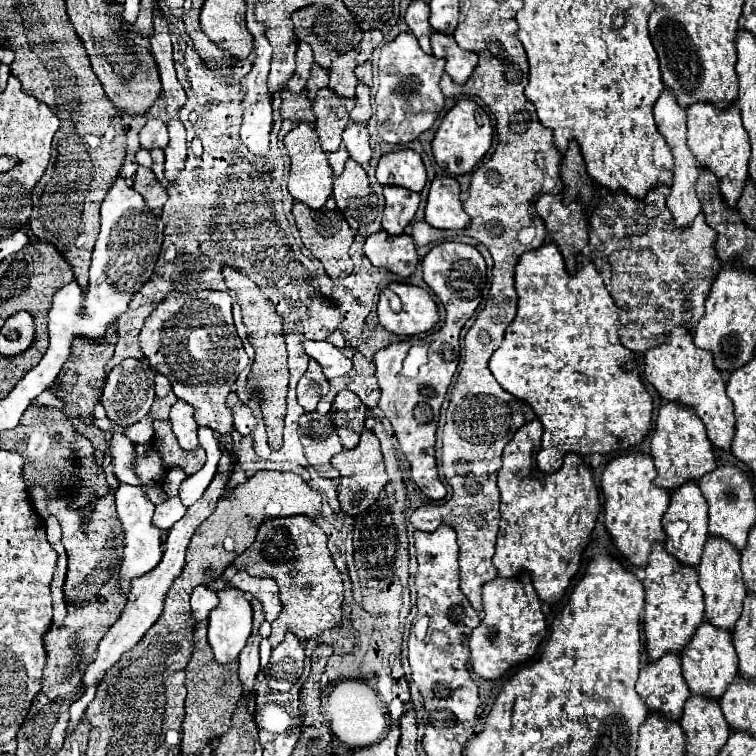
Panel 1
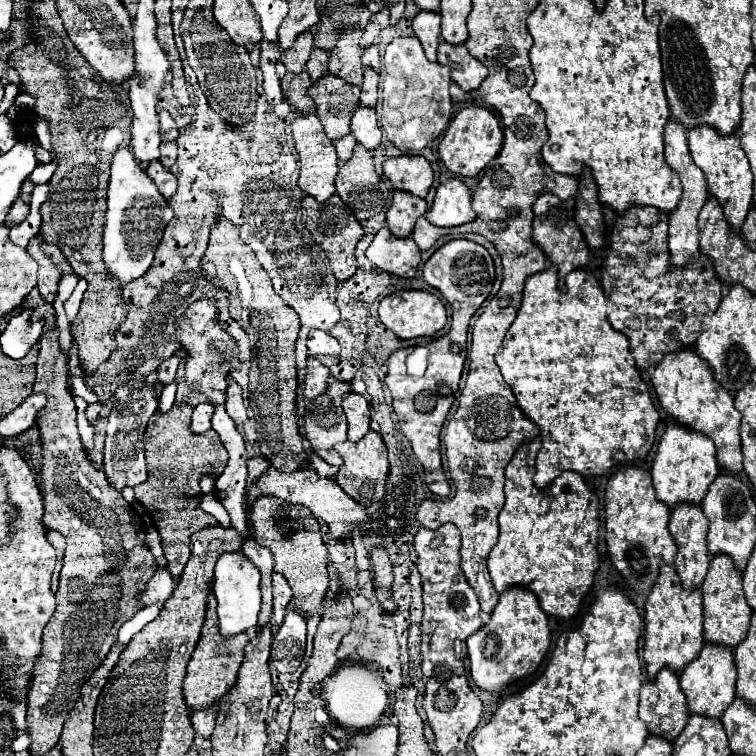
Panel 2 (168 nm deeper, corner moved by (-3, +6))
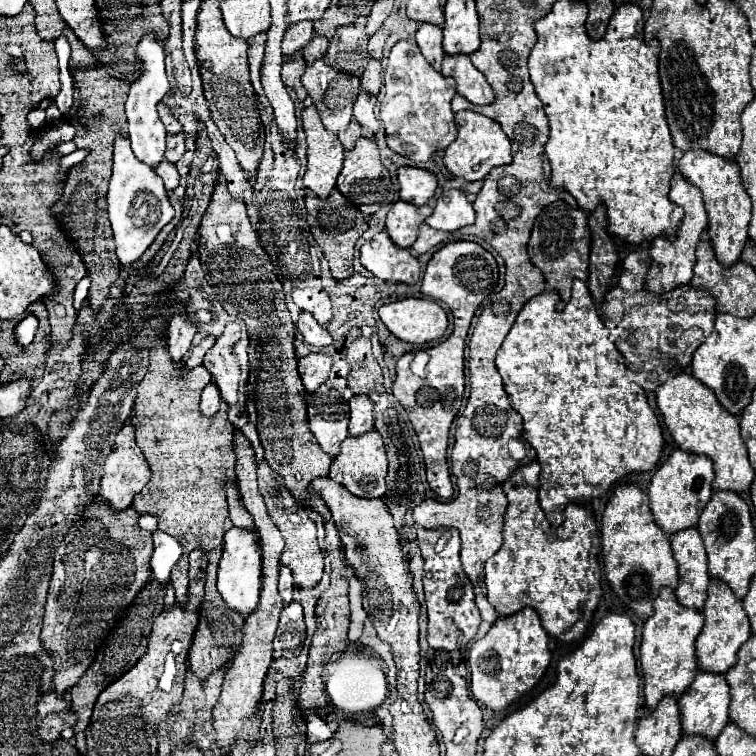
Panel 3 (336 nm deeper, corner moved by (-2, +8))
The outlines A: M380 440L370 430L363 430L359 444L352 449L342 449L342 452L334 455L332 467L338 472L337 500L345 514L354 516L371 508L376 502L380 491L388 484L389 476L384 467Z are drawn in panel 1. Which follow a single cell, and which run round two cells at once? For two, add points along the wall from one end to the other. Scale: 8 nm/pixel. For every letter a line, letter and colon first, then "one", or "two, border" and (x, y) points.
A: one

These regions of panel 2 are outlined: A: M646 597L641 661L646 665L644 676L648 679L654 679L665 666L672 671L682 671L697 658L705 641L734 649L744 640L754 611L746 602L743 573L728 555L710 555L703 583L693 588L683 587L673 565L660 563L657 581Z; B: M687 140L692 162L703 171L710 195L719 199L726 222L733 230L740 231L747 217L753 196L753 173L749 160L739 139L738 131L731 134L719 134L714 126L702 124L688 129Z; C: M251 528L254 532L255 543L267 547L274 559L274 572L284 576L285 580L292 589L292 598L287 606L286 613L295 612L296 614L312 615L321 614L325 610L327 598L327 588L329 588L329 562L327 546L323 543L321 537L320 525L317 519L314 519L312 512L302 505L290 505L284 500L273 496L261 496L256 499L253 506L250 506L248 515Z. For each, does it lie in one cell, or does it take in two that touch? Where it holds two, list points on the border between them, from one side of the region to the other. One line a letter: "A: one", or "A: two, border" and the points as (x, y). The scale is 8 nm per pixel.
A: two, border (700, 587), (703, 608), (702, 634), (705, 640)
B: one
C: one

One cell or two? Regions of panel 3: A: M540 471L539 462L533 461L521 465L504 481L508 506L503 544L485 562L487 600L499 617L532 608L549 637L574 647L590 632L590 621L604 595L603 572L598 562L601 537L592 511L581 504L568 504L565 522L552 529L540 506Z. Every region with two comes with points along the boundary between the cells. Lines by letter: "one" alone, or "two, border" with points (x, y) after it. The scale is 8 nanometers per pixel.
A: one

